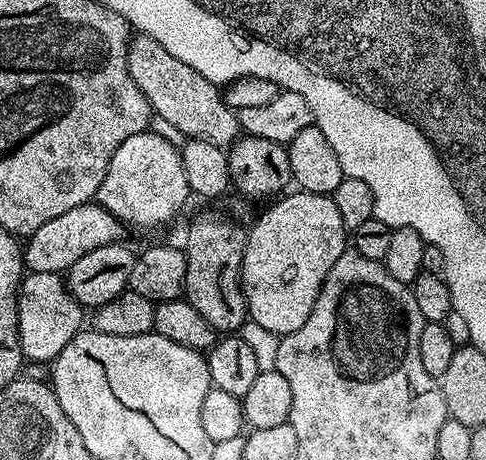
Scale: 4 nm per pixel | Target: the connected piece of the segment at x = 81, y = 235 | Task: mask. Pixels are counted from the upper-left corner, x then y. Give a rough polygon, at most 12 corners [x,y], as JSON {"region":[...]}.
{"region":[[91,200],[24,242],[31,274],[69,271],[119,241],[124,227]]}

